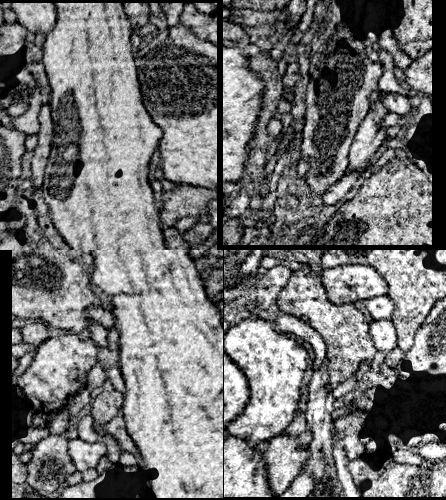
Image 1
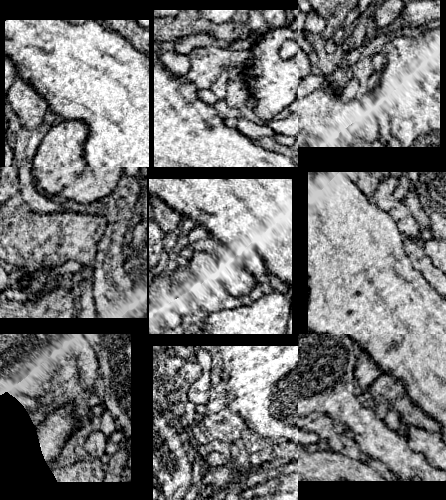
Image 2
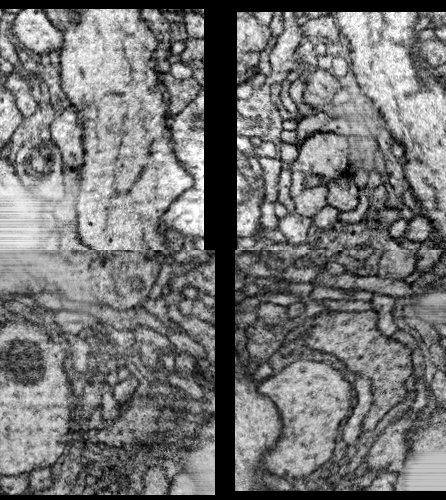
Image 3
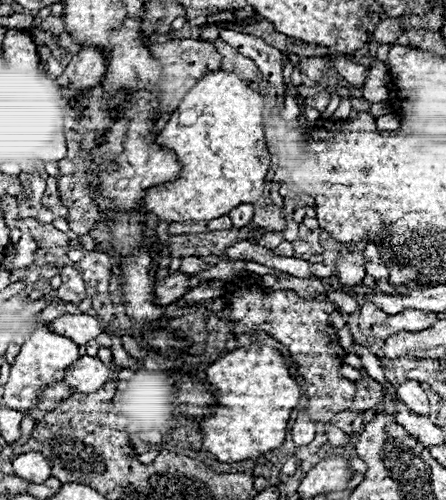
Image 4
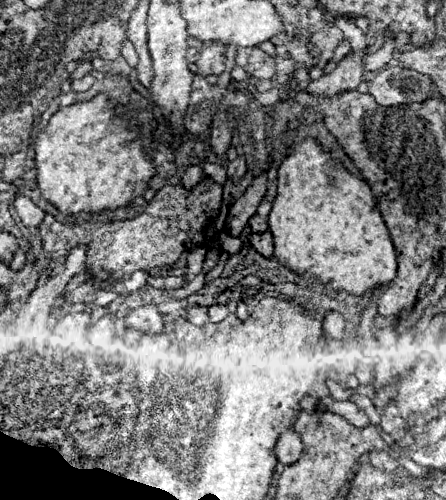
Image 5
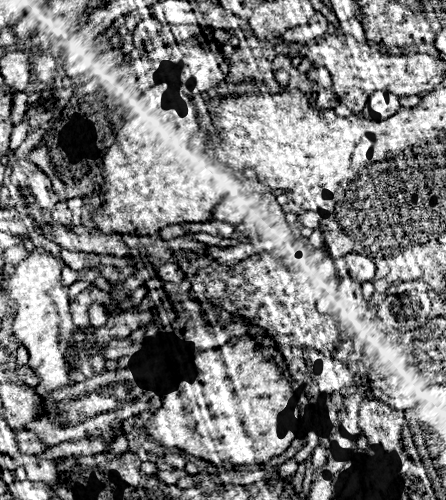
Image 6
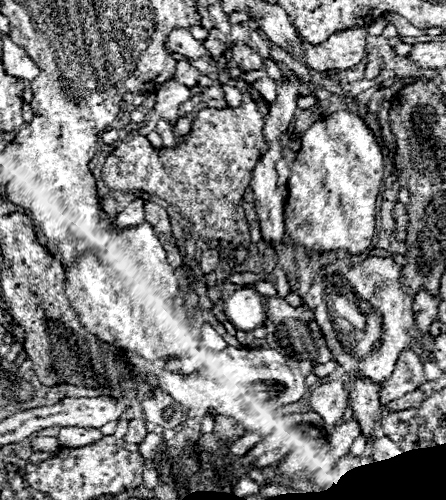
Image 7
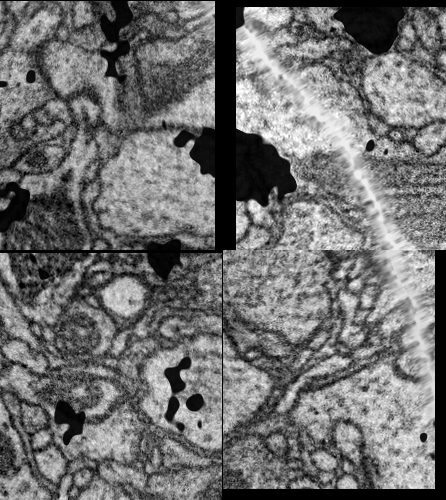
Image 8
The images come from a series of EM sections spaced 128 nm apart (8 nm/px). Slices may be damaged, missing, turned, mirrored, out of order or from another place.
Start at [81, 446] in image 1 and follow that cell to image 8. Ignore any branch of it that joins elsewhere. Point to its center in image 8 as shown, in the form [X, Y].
[51, 463]

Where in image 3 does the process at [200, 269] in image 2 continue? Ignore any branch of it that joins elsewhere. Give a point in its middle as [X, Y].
[445, 33]

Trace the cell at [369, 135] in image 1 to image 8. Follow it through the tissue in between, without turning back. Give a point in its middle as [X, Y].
[390, 299]

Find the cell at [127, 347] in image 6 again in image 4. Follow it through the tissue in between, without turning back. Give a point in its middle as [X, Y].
[82, 327]

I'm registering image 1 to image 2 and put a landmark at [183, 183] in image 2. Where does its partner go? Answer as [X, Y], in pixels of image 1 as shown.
[177, 306]

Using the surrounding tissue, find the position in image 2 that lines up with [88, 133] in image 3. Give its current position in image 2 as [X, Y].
[430, 300]

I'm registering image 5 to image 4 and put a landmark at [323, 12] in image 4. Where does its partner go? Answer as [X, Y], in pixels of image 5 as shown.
[432, 396]

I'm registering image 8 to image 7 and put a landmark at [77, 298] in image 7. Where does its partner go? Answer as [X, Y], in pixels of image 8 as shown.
[207, 117]

